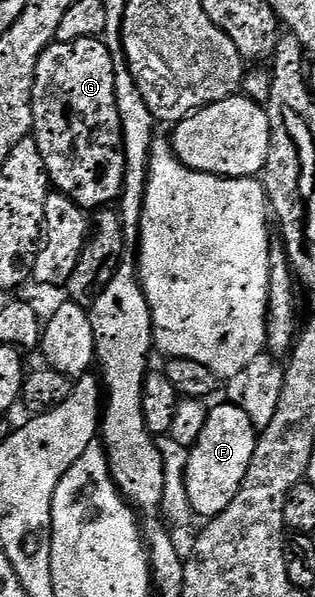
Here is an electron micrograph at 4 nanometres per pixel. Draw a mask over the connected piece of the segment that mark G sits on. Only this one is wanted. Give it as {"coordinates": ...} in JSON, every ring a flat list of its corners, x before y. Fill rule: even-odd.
{"coordinates":[[90,36,89,38,77,38,76,40,60,40,48,44,47,49,39,56,35,67,33,90,31,91,31,109,33,110,33,138,37,142,37,150,41,150,42,161,45,162,45,170,50,185,59,192,64,192,70,200,84,210,103,210,120,199,123,191,123,176,127,173,127,159,123,149,123,127,117,110,117,98,115,97,115,65,111,61,111,51,107,49,102,39]]}

